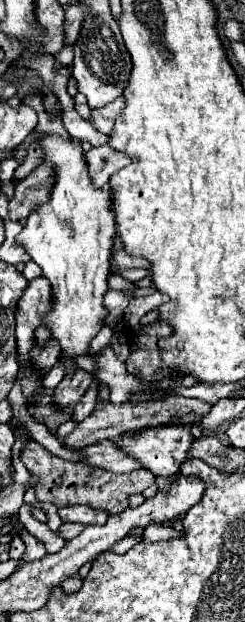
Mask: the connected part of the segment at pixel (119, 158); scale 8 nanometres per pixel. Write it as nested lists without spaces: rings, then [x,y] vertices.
[[[110,143],[92,147],[86,153],[86,161],[94,185],[108,185],[114,171],[130,165],[130,157],[126,157],[126,153],[122,151],[110,149]]]

